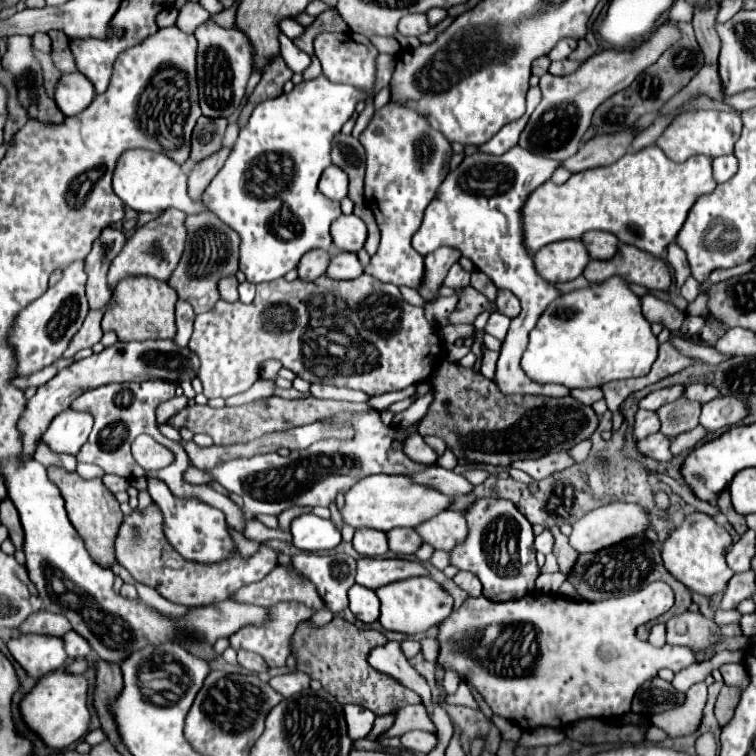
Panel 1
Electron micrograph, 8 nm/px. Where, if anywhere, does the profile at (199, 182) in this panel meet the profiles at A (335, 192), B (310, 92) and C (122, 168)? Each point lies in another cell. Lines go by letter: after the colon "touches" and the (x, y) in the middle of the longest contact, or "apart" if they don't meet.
A: apart
B: touches (216, 174)
C: touches (188, 188)

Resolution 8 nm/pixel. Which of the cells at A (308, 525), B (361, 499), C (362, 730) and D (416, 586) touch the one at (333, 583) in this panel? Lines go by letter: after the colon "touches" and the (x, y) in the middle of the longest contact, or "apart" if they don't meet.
A: touches (312, 551)
B: apart
C: apart
D: apart

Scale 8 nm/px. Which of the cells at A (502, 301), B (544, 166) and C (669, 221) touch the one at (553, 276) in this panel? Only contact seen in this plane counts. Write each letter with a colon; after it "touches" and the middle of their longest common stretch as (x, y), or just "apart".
A: apart
B: touches (538, 273)
C: touches (556, 241)

